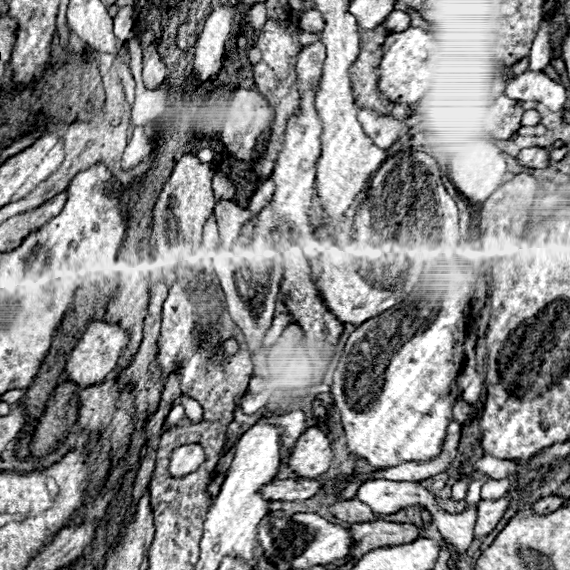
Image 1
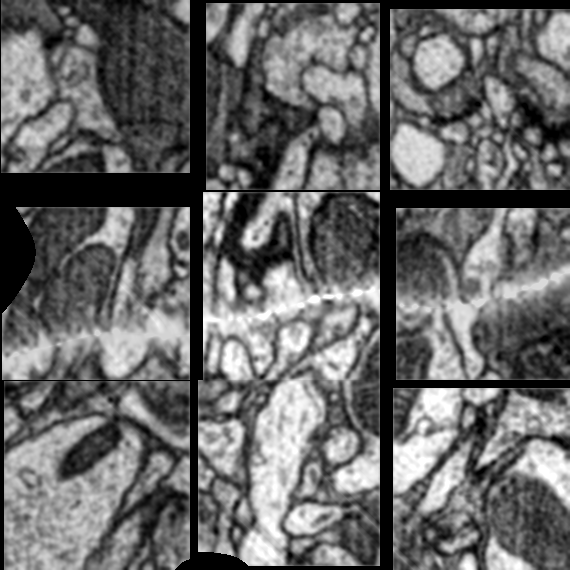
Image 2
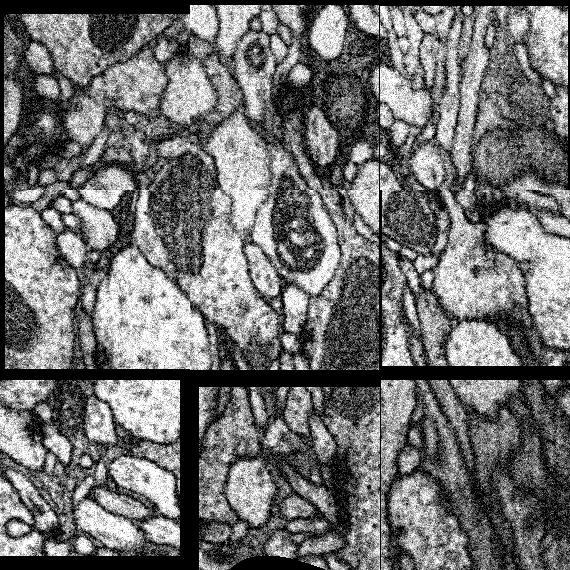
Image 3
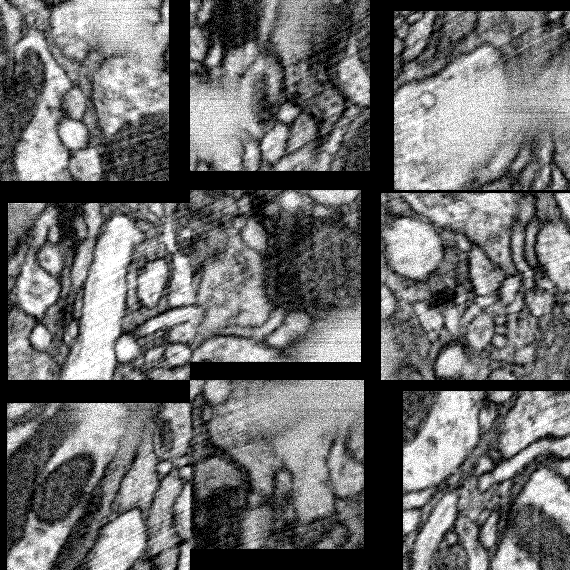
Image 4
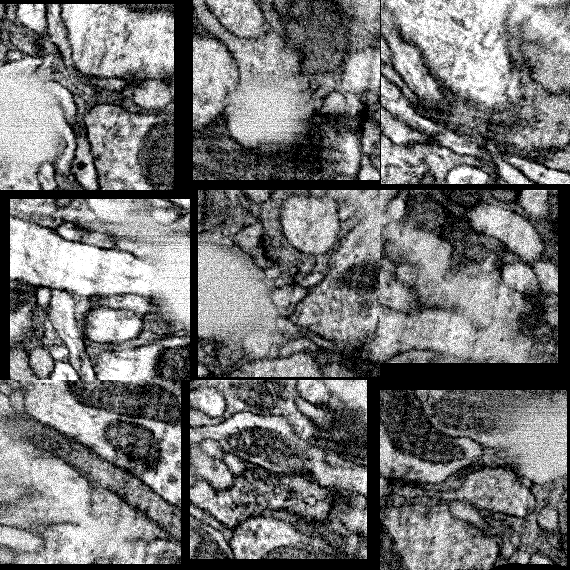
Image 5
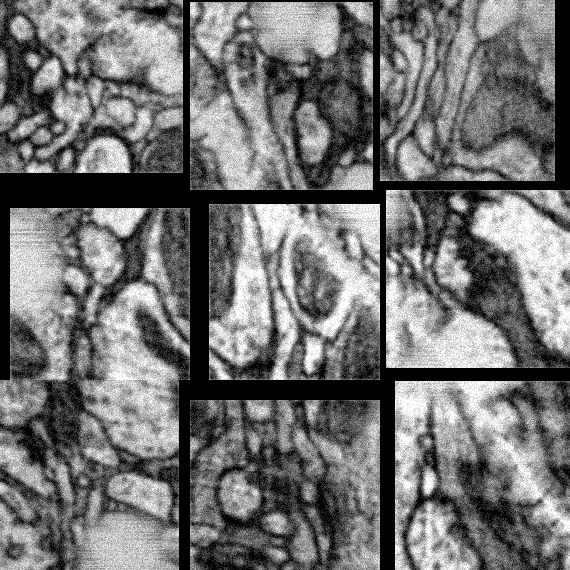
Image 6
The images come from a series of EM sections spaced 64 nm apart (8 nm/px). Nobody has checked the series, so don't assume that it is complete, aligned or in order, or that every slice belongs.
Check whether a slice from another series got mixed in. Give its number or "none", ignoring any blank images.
none

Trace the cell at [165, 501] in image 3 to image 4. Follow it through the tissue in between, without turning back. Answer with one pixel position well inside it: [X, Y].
[408, 521]

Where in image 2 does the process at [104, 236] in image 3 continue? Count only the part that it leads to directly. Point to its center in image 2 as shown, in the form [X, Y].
[520, 225]

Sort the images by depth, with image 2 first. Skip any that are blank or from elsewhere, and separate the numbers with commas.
2, 4, 5, 1, 6, 3

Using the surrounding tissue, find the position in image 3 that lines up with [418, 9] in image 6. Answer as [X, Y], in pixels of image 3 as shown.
[426, 28]

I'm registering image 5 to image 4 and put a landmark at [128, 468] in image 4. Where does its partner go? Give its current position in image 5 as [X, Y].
[147, 511]

